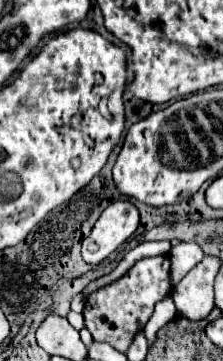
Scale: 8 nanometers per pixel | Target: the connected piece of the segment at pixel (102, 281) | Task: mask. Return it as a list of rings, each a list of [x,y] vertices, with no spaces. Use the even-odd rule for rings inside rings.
[[[144,241],[144,243],[140,243],[140,245],[134,247],[130,253],[126,253],[126,257],[118,263],[118,267],[116,267],[112,273],[108,273],[108,275],[104,275],[104,277],[100,277],[100,279],[90,281],[90,285],[84,289],[84,295],[88,297],[90,293],[94,293],[94,291],[98,291],[98,289],[104,289],[104,285],[110,285],[110,283],[114,283],[116,279],[120,279],[136,261],[140,261],[140,259],[144,259],[144,257],[154,257],[154,255],[168,253],[170,247],[172,247],[170,241]]]

